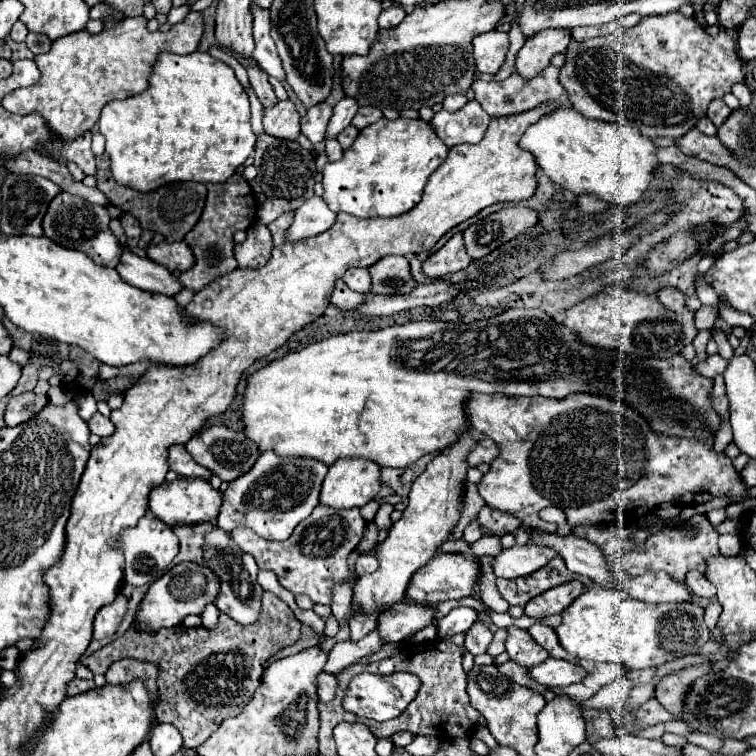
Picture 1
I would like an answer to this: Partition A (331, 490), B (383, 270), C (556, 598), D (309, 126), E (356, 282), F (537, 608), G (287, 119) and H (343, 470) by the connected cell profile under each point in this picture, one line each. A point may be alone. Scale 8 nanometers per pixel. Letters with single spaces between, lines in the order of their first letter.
A H
B
C F
D
E
G

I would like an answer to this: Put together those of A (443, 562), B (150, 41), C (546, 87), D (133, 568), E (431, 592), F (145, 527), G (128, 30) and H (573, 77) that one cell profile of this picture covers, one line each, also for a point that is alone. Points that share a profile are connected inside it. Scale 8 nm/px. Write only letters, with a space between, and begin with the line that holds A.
A E
B G
C
D F
H

